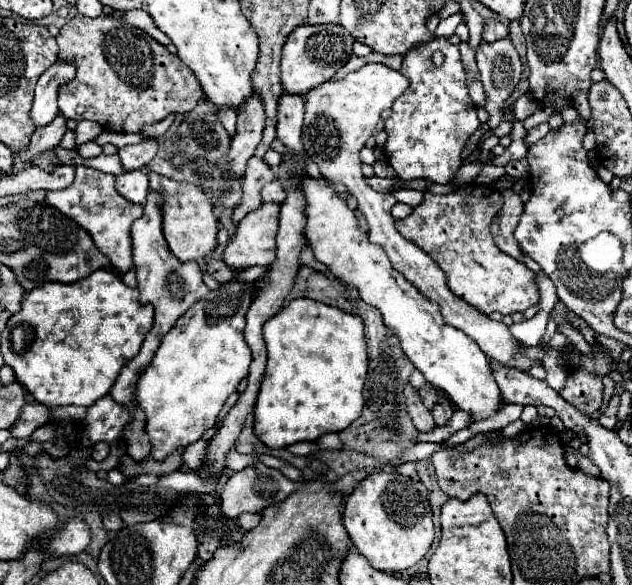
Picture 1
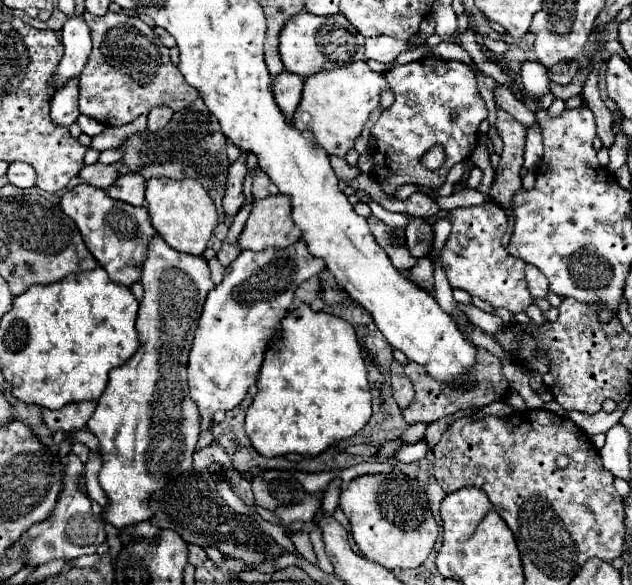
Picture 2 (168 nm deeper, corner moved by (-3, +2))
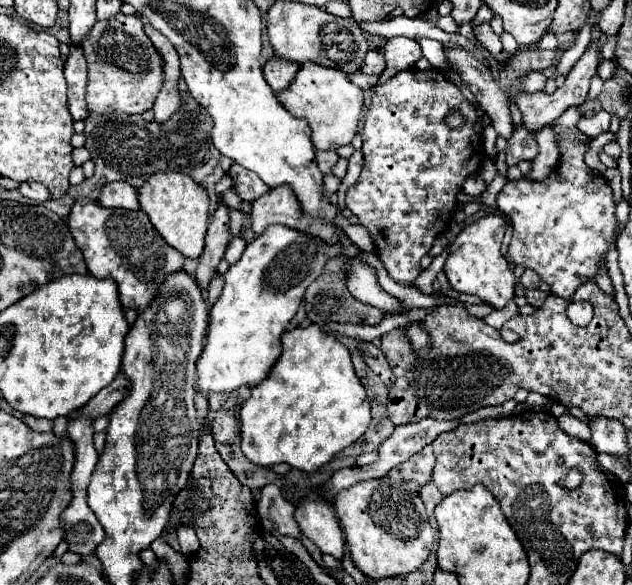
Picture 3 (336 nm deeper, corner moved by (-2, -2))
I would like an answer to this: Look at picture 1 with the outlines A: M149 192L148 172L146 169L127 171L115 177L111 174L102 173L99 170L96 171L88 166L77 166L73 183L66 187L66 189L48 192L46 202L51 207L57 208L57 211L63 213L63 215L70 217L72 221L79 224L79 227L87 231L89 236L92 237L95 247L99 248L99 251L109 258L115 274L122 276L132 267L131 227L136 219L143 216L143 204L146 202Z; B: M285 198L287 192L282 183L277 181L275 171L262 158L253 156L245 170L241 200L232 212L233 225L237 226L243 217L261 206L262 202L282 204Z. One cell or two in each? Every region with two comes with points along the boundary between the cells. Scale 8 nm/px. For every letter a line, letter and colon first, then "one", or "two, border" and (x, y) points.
A: two, border (116, 177), (113, 183), (115, 190), (129, 201), (142, 205)
B: two, border (275, 177), (260, 189), (259, 193), (262, 201)

